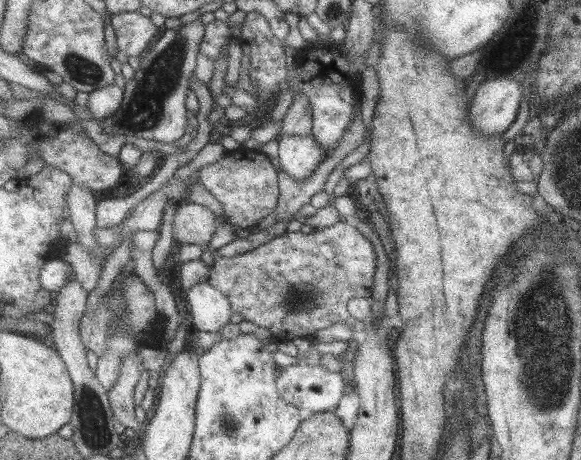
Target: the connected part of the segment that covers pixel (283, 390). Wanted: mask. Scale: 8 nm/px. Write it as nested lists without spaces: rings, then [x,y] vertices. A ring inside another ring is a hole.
[[[305,362],[276,370],[276,390],[282,400],[292,404],[303,416],[336,410],[340,398],[349,388],[347,372],[328,372],[318,364],[307,365]]]

